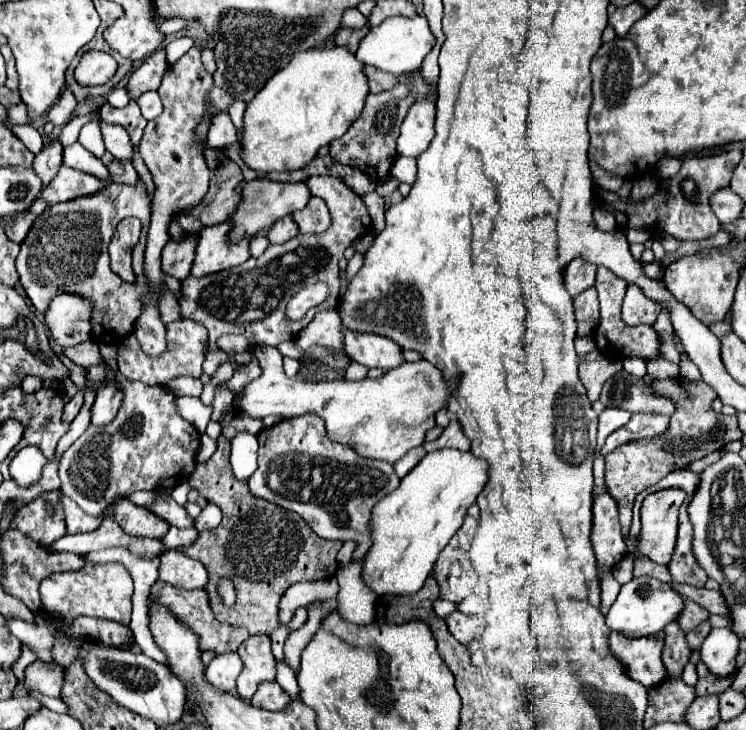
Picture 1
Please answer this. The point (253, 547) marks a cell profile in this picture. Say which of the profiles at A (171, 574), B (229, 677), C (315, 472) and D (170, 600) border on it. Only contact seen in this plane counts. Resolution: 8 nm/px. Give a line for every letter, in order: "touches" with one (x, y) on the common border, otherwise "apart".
A: touches (199, 561)
B: apart
C: touches (295, 513)
D: touches (225, 621)

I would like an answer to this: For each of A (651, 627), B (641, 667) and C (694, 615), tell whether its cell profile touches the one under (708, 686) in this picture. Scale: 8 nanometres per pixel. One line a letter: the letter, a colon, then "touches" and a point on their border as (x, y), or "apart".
A: apart
B: apart
C: apart

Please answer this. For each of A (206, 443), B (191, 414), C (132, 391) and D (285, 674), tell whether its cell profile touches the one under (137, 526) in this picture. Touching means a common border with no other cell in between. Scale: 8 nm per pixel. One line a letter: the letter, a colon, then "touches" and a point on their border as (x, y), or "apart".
A: apart
B: apart
C: touches (113, 501)
D: apart

